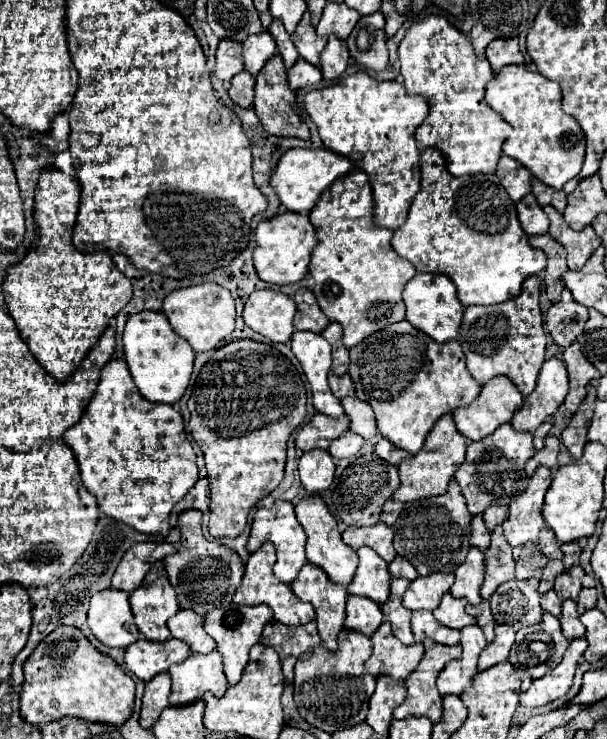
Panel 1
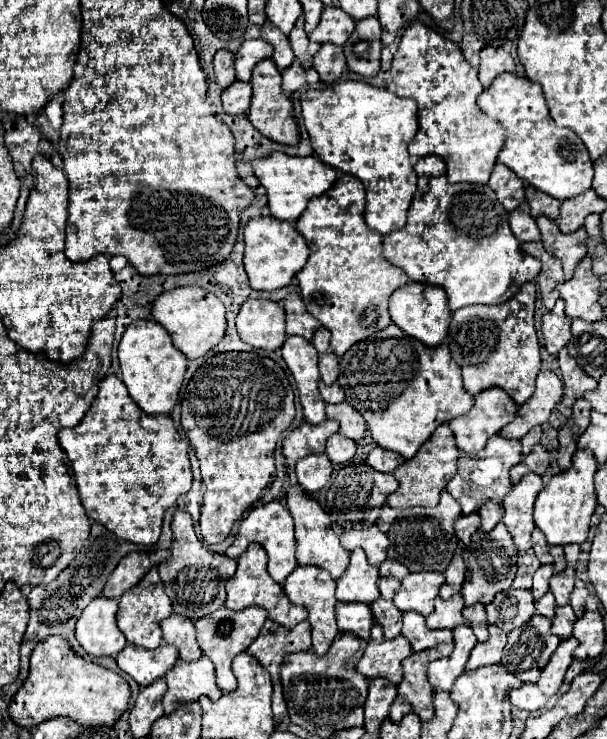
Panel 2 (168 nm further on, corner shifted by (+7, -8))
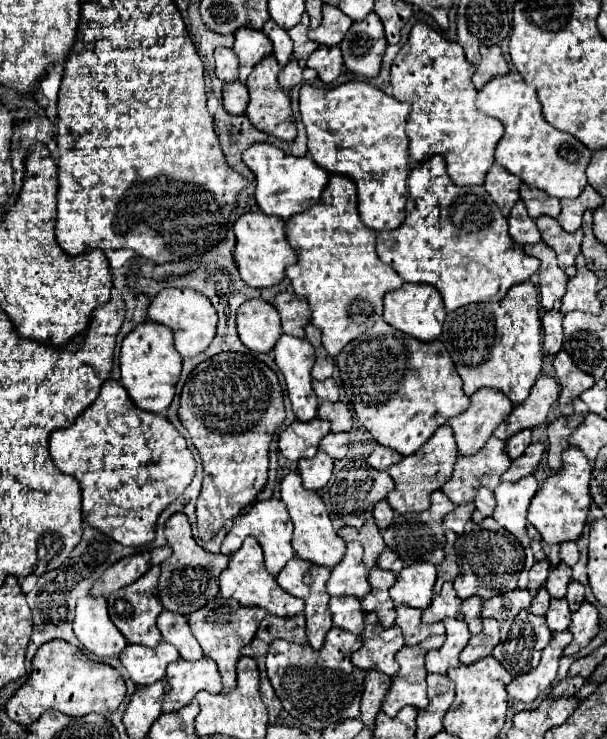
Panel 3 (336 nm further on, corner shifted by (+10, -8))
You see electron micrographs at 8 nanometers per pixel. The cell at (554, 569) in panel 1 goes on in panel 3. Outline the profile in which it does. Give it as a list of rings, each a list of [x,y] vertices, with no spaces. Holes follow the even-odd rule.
[[[541,560],[541,562],[535,562],[533,568],[529,570],[529,586],[527,590],[535,596],[539,592],[539,588],[545,584],[547,576],[549,576],[549,560]]]

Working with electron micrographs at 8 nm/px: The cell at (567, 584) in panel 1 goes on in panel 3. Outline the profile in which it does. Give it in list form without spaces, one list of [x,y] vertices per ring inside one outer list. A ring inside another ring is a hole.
[[[551,572],[549,578],[547,578],[545,588],[547,588],[547,592],[551,594],[551,598],[565,598],[565,592],[567,592],[567,584],[569,584],[569,582],[571,582],[571,580],[569,580],[567,576],[559,576],[559,574]]]

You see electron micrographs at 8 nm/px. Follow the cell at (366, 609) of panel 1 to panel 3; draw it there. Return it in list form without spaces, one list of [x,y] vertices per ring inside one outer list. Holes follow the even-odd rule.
[[[331,598],[329,610],[333,614],[333,624],[337,628],[349,630],[357,636],[363,632],[365,612],[361,610],[361,602],[357,598]]]

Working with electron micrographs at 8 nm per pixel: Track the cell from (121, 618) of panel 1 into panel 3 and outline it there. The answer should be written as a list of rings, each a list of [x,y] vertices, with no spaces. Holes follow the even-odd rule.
[[[79,598],[73,630],[79,642],[97,658],[119,656],[121,650],[127,646],[127,640],[109,618],[105,598]]]

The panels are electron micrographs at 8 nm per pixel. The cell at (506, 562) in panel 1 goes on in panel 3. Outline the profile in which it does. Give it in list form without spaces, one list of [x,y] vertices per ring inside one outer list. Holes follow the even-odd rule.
[[[487,518],[481,524],[475,524],[473,520],[465,526],[465,532],[455,542],[457,562],[461,566],[461,574],[453,582],[455,592],[461,600],[467,600],[469,596],[479,596],[481,600],[491,600],[493,596],[501,592],[509,592],[517,588],[519,572],[523,570],[525,552],[517,538],[501,528],[497,520]]]

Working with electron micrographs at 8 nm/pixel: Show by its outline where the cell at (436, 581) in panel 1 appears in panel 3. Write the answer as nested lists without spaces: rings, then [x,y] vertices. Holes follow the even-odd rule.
[[[433,564],[405,566],[399,572],[395,586],[391,588],[391,600],[397,604],[425,610],[431,604],[435,580],[437,580],[437,572]]]

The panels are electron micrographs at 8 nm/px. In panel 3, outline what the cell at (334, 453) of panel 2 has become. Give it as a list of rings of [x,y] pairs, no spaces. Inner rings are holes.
[[[329,432],[321,440],[319,448],[325,454],[329,454],[331,458],[345,458],[347,456],[347,448],[349,448],[349,434],[333,434],[333,432]]]

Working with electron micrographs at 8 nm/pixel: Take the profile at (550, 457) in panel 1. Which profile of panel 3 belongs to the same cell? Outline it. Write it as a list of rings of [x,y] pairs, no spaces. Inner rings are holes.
[[[527,452],[527,454],[523,454],[521,458],[513,460],[513,464],[511,464],[511,468],[505,472],[503,480],[517,482],[517,480],[521,480],[523,476],[533,474],[533,472],[535,472],[535,468],[537,468],[537,464],[539,464],[539,458],[537,458],[537,456],[533,458],[533,456],[529,456],[529,452]]]

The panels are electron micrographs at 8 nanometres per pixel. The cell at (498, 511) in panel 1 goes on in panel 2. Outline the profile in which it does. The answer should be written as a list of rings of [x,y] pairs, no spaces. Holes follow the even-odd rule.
[[[492,500],[484,502],[482,508],[480,508],[480,518],[482,518],[480,530],[484,530],[484,532],[492,530],[492,528],[502,520],[502,516],[504,516],[502,504],[496,504],[496,502],[492,502]]]

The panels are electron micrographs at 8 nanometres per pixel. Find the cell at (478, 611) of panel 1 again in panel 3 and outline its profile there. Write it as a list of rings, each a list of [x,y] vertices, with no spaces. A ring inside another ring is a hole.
[[[471,596],[469,600],[463,600],[459,612],[461,612],[463,620],[469,624],[471,634],[481,632],[481,600],[477,600],[477,596]]]

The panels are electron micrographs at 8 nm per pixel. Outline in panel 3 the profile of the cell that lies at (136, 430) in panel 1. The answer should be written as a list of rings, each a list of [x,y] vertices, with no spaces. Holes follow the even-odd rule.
[[[105,380],[97,400],[75,420],[73,426],[51,434],[49,452],[61,472],[77,478],[83,494],[83,520],[107,536],[113,536],[113,540],[123,546],[151,544],[159,514],[183,494],[195,474],[195,458],[185,438],[165,416],[137,408],[117,380]]]

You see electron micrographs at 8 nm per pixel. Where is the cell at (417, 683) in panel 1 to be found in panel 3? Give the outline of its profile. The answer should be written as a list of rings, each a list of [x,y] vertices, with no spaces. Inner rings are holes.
[[[433,636],[417,646],[403,646],[397,652],[395,660],[399,662],[401,670],[393,676],[391,690],[385,696],[383,712],[387,716],[395,716],[403,706],[413,706],[417,710],[427,706],[427,684],[425,684],[425,654],[429,650],[439,648],[445,642],[445,636]]]

